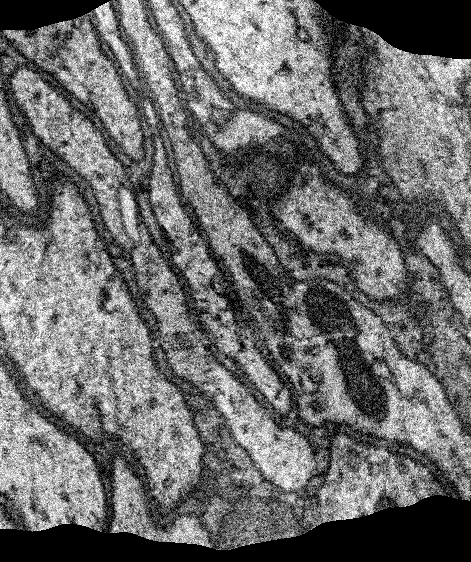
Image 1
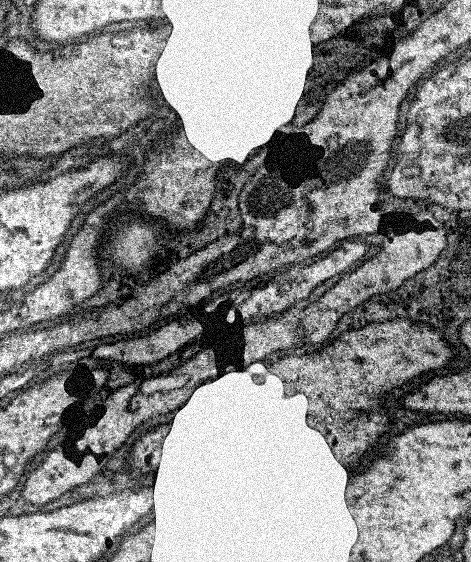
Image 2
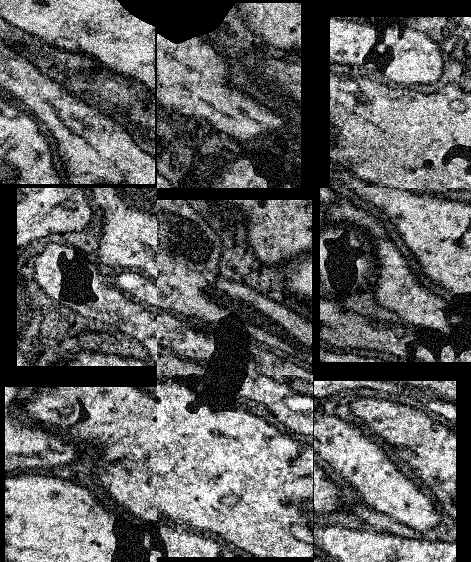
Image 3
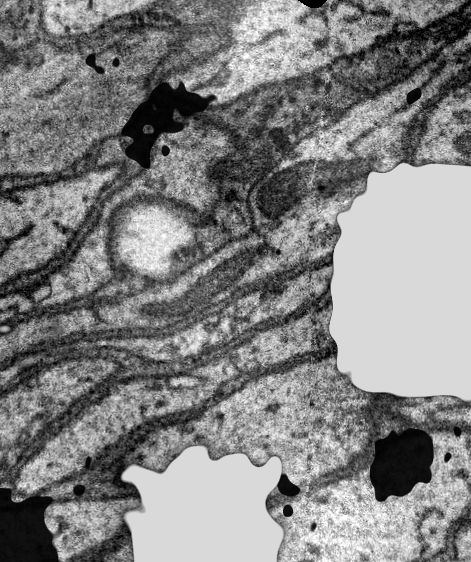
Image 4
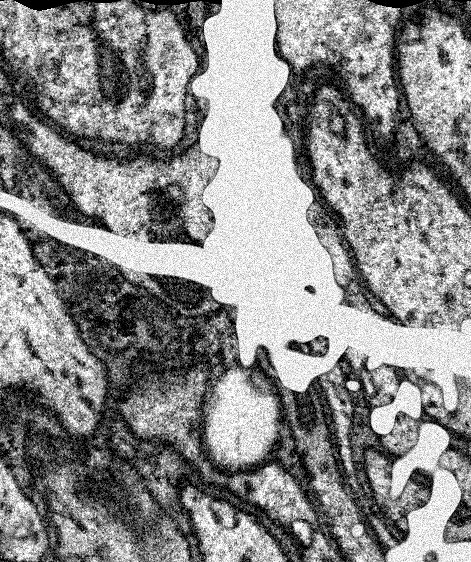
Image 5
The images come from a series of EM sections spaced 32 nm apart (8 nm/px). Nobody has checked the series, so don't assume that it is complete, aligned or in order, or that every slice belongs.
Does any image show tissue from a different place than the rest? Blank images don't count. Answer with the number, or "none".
none

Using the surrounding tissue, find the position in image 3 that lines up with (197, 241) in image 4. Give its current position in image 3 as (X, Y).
(279, 286)

